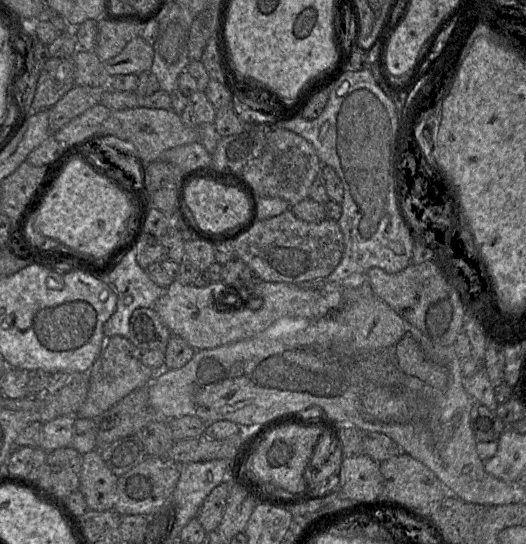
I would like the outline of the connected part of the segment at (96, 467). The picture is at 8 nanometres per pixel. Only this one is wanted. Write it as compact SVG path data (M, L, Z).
M99 450L82 456L79 491L84 496L89 510L113 510L118 477L108 468Z

